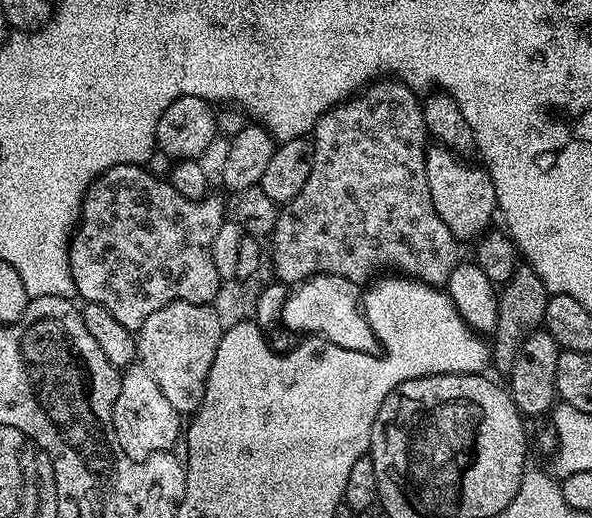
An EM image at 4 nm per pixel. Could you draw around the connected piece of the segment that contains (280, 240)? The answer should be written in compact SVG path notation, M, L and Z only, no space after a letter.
M384 77L379 81L373 81L352 98L347 99L345 103L339 103L338 106L330 108L316 122L314 142L316 152L314 166L310 169L310 178L306 180L306 185L302 185L302 193L298 193L294 201L283 204L279 208L276 228L270 236L270 242L272 242L270 263L272 259L272 267L276 270L275 278L285 285L299 285L312 275L337 275L346 277L351 283L364 285L377 274L375 271L379 267L392 267L388 269L405 277L418 279L422 283L428 283L431 287L443 288L447 284L450 273L454 273L456 264L461 262L462 255L456 248L459 247L458 241L452 236L442 217L438 217L434 209L434 201L430 201L430 185L426 185L426 151L430 146L430 136L428 127L424 124L424 109L417 92L395 77Z

